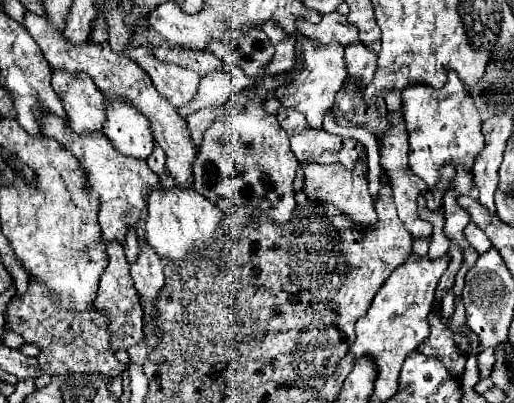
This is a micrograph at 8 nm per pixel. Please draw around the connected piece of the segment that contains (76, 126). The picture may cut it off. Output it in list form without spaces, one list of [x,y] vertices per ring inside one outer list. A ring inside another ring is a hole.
[[[53,69],[51,85],[61,99],[69,127],[75,133],[93,133],[103,129],[103,93],[95,87],[91,77],[83,73],[71,75],[63,69]]]

